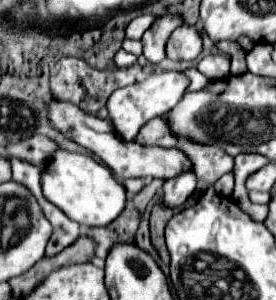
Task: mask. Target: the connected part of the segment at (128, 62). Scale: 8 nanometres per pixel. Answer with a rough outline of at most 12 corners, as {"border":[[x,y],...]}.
{"border":[[118,50],[114,56],[116,68],[126,68],[136,62],[136,56]]}

